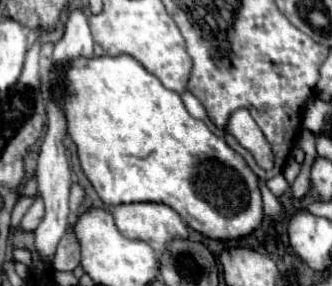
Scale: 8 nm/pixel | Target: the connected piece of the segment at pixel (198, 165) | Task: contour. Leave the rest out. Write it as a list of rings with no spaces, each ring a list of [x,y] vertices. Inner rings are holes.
[[[101,55],[101,57],[77,57],[65,65],[51,65],[47,69],[47,79],[45,83],[53,89],[55,99],[65,115],[67,121],[67,135],[69,139],[77,145],[77,155],[79,155],[79,163],[83,173],[87,175],[87,179],[91,181],[91,185],[95,187],[97,195],[101,197],[101,201],[105,205],[121,205],[121,203],[137,203],[137,201],[153,201],[153,203],[165,203],[169,207],[173,207],[187,223],[189,227],[193,227],[195,231],[213,237],[213,239],[237,239],[237,237],[245,237],[249,233],[253,233],[263,219],[263,203],[261,203],[261,193],[257,187],[257,175],[249,169],[249,165],[243,161],[243,157],[239,153],[235,153],[223,137],[217,137],[209,131],[207,123],[201,119],[195,119],[189,115],[189,111],[185,109],[181,95],[175,91],[169,91],[161,85],[161,81],[149,73],[139,61],[135,61],[131,55]]]

